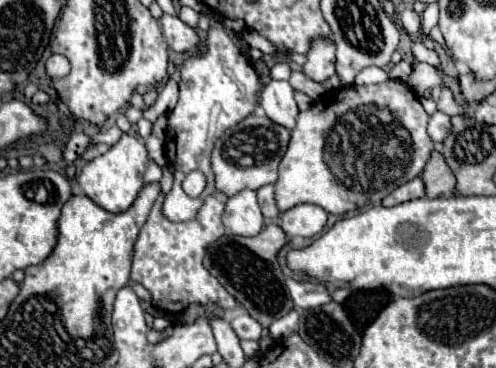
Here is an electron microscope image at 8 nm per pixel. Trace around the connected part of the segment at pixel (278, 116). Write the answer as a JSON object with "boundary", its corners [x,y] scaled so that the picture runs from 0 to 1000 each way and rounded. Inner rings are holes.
{"boundary":[[[546,215],[530,247],[526,247],[526,291],[534,296],[534,313],[579,351],[595,345],[599,323],[599,280],[591,264],[591,236],[583,220],[554,220]]]}

